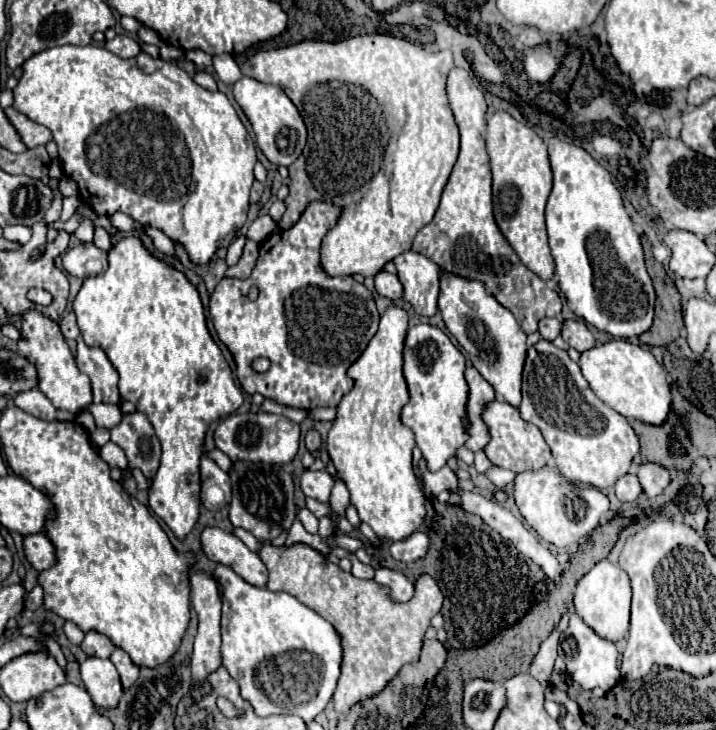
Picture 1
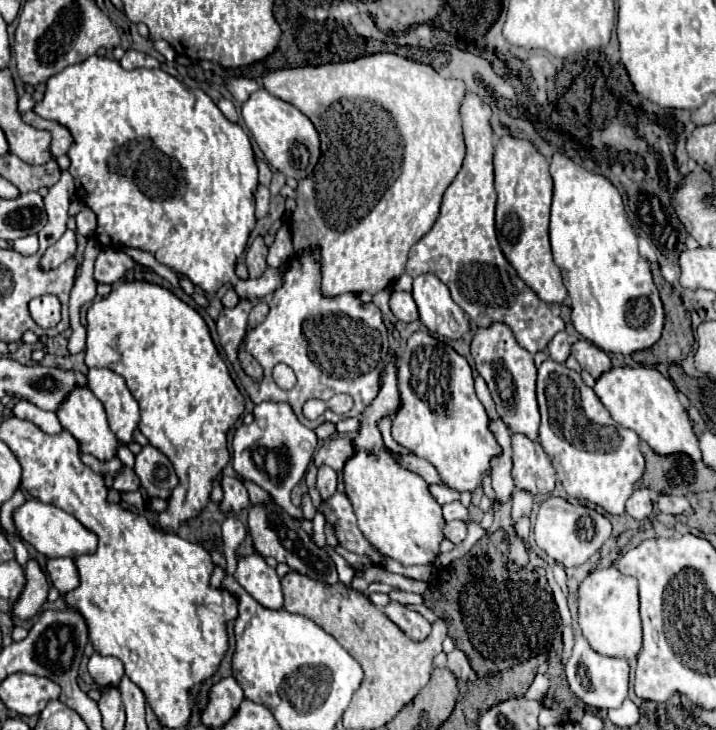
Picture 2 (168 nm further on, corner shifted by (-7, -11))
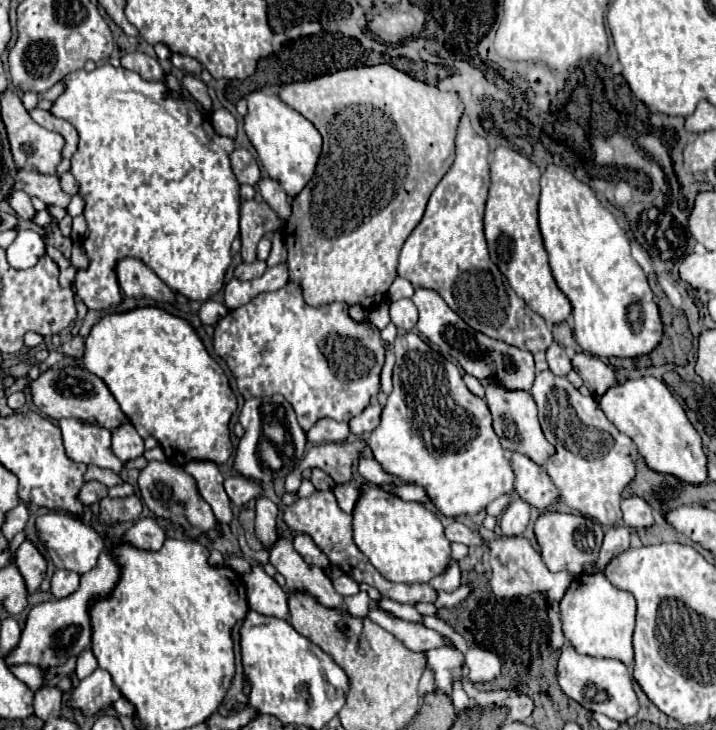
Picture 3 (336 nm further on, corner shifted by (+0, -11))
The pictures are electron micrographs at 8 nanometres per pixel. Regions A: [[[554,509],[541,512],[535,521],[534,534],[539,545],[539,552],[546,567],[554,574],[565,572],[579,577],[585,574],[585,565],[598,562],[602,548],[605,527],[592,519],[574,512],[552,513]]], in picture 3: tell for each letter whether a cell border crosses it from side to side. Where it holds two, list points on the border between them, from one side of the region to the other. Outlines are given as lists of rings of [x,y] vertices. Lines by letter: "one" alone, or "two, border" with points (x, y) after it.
A: one

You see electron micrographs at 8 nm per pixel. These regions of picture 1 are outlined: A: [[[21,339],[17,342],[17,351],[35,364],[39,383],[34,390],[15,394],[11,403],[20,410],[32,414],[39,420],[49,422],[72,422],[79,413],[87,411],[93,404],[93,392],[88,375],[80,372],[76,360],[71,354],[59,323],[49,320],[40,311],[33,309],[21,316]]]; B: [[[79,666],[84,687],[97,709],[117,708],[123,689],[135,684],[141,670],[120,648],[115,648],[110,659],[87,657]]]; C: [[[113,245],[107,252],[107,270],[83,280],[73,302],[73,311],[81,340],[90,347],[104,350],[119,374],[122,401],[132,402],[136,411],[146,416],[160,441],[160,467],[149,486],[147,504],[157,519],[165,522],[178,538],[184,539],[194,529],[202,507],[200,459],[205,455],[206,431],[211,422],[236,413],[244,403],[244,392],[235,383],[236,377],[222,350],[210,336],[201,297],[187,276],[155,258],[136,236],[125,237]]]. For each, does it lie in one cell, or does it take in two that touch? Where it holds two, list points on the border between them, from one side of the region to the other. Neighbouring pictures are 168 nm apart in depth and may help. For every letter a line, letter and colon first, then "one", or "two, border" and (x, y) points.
A: two, border (37, 387), (56, 407), (65, 409), (75, 415)
B: two, border (110, 659), (117, 674), (123, 688)
C: one

